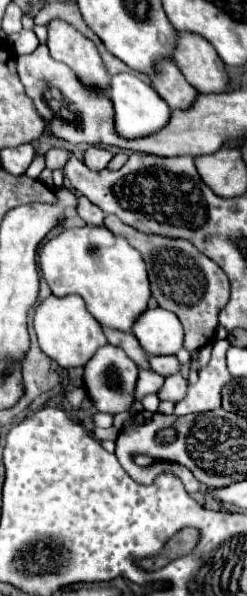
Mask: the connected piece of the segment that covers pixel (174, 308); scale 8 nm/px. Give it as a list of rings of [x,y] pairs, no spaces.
[[[106,216],[104,226],[116,236],[124,236],[130,246],[134,246],[144,256],[152,296],[164,310],[174,312],[184,326],[184,348],[188,352],[196,352],[202,346],[214,342],[218,328],[218,312],[226,306],[230,298],[230,284],[222,268],[218,268],[210,258],[196,250],[188,240],[142,234],[114,216]]]

